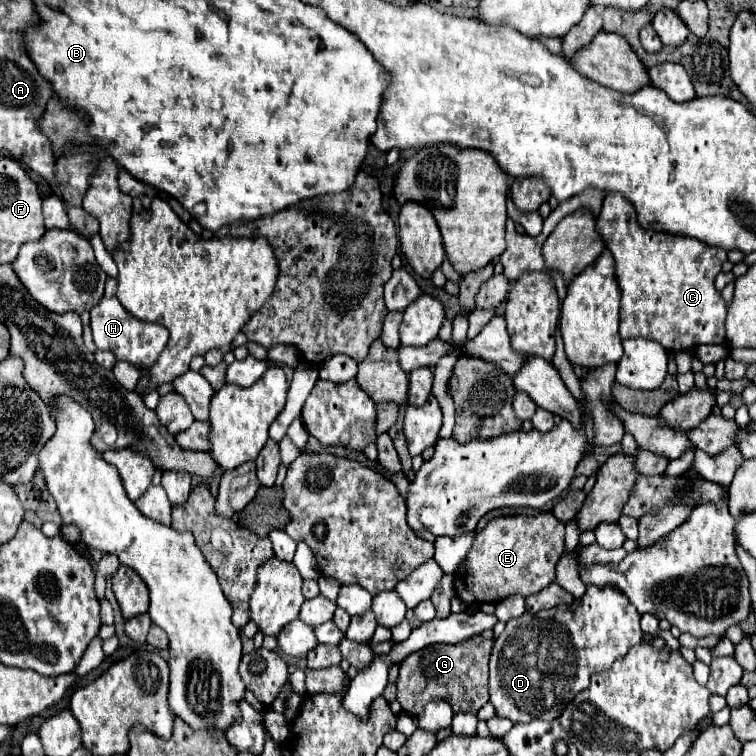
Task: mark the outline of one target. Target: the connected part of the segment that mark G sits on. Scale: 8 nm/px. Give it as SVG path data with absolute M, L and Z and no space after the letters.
M473 636L459 644L431 644L407 656L399 664L401 670L397 680L397 700L401 702L401 708L411 716L419 716L427 702L447 700L453 706L453 712L477 712L489 702L487 680L493 642L493 638L485 640Z

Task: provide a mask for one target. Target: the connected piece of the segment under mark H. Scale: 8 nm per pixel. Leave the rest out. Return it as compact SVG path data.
M107 278L103 298L99 300L97 306L91 308L91 330L93 330L95 346L99 350L109 350L115 354L117 360L127 360L131 364L143 366L145 370L151 368L151 364L155 364L155 360L159 358L159 352L167 346L167 340L169 340L169 332L165 326L143 322L131 316L121 306L121 302L117 300L117 292L115 292L115 278Z

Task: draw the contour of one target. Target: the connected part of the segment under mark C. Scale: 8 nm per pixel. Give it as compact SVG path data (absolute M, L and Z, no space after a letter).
M617 192L607 194L597 218L597 230L601 236L605 236L607 248L615 260L615 278L621 290L621 338L651 338L667 350L675 352L699 344L725 344L723 316L727 314L727 304L715 290L715 276L721 272L721 264L727 258L723 248L703 244L701 240L689 236L671 236L667 232L643 230L637 222L633 204Z

